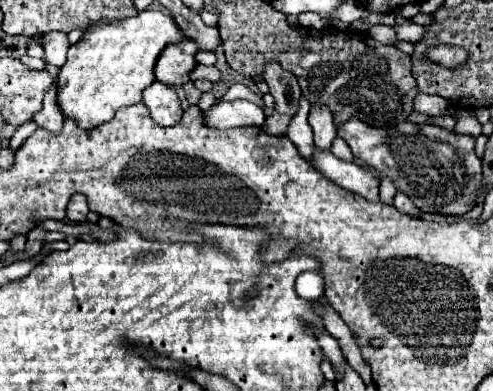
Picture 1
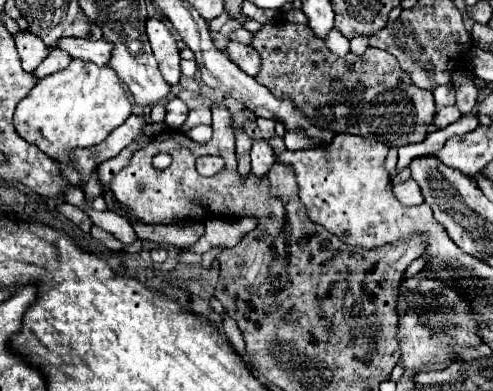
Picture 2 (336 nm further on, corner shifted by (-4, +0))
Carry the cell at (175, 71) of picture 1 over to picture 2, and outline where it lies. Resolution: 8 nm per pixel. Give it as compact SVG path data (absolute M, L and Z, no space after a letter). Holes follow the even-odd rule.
M147 18L147 36L153 48L153 54L159 62L159 70L165 78L167 84L175 86L179 84L181 78L181 68L179 68L179 48L173 38L173 34L167 30L167 26L157 20L157 18Z

